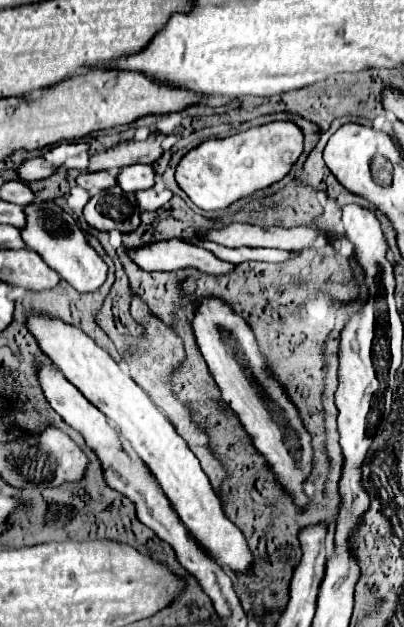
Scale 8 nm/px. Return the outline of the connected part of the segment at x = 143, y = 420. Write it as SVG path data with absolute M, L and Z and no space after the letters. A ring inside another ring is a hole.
M43 314L29 316L29 332L37 338L43 352L63 370L65 378L95 406L109 422L119 430L119 436L139 454L139 458L151 468L171 506L191 532L191 536L211 552L211 556L227 570L247 572L251 566L251 552L241 530L223 514L219 498L203 472L197 456L189 450L187 442L177 434L165 414L151 402L141 386L125 374L119 364L99 348L85 332L65 324L61 320L47 318Z

